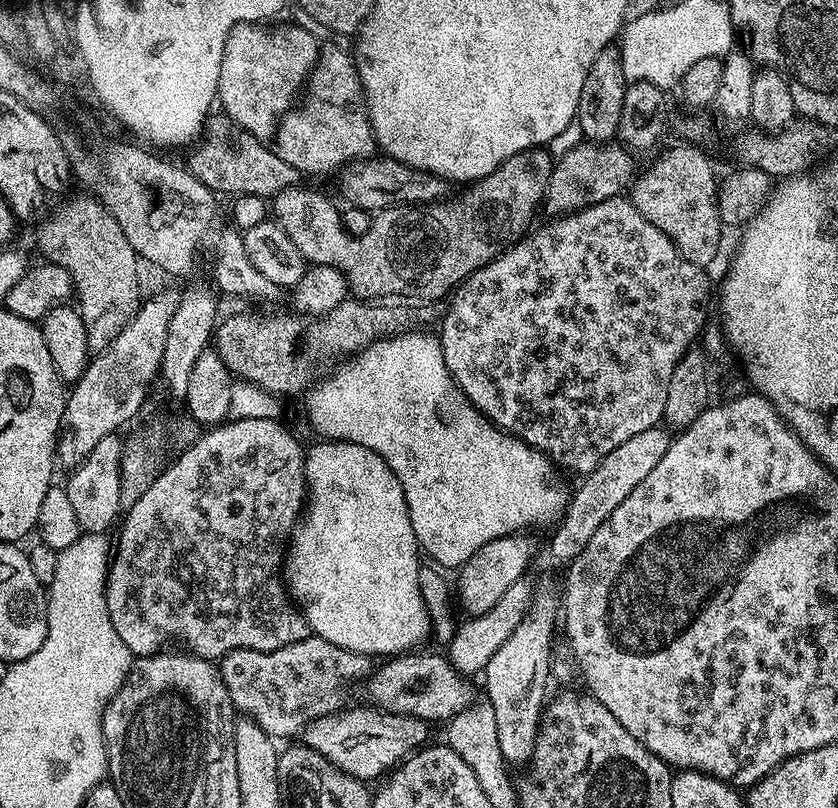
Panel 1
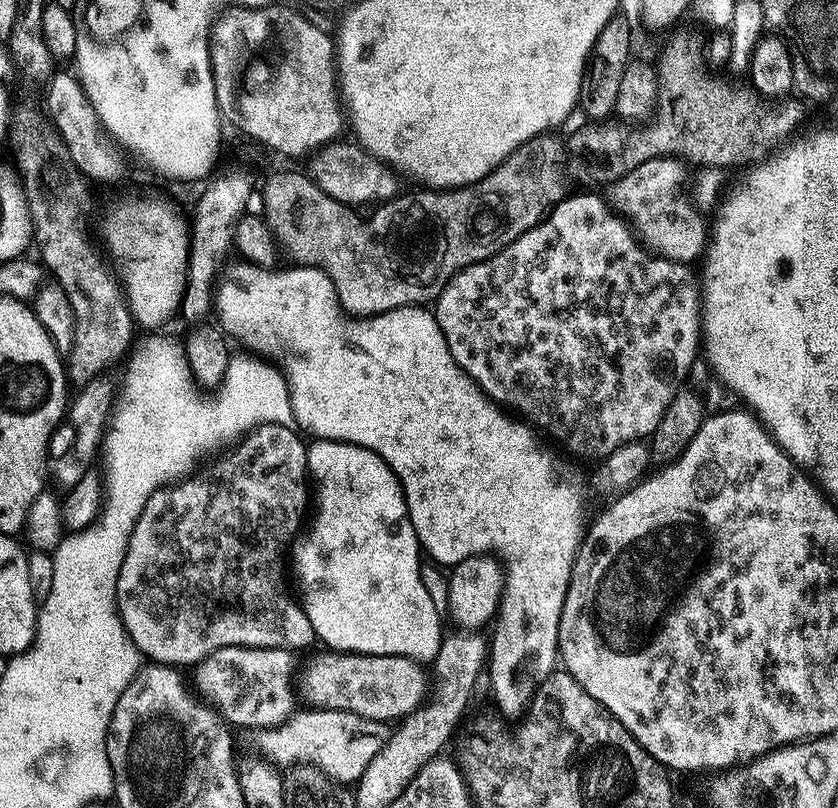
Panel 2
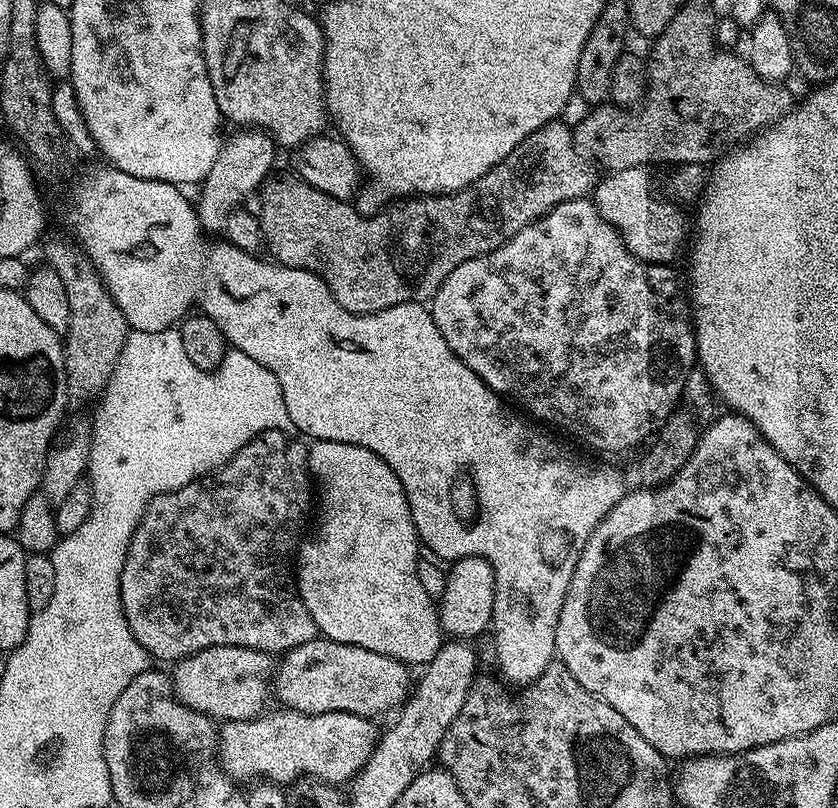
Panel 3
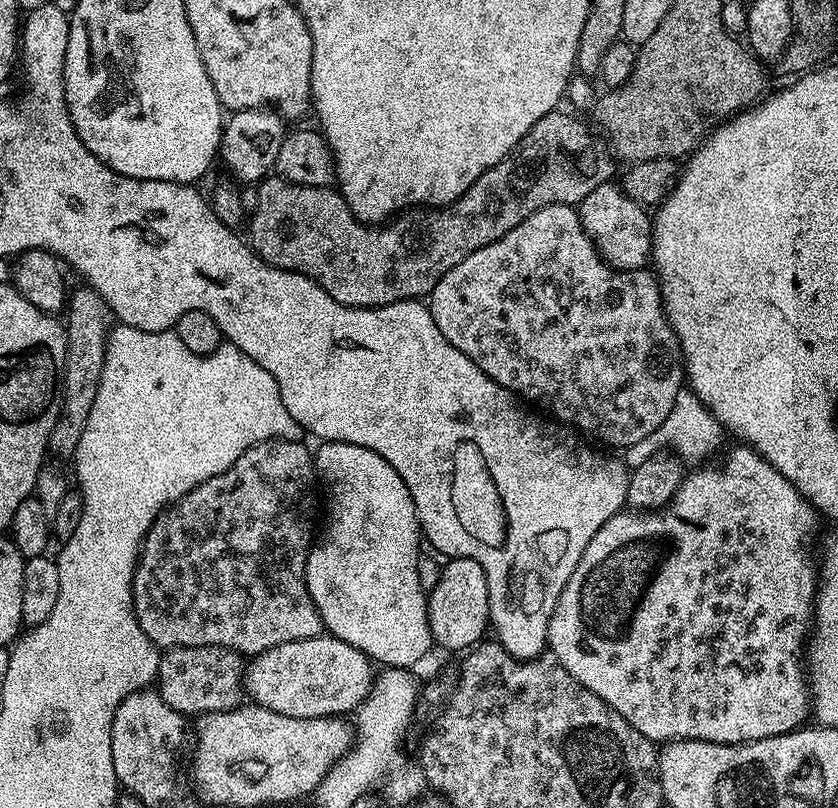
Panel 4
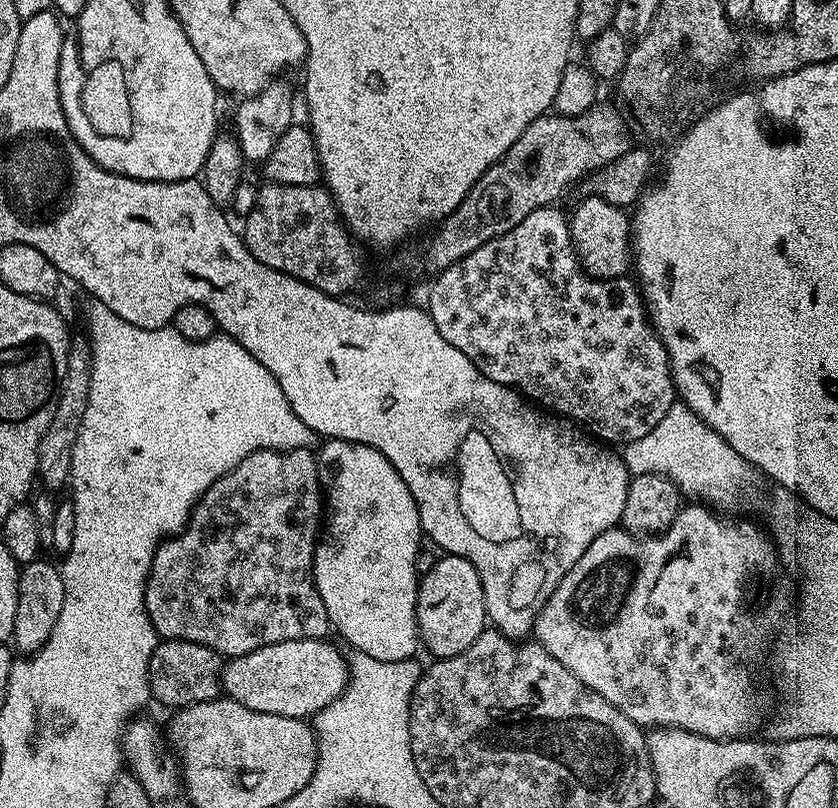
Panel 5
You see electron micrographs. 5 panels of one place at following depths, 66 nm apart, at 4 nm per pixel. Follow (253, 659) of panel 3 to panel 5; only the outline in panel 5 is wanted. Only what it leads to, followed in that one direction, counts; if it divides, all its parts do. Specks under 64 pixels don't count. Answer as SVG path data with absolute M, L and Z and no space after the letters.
M184 639L159 641L148 667L148 679L154 700L179 710L198 702L214 700L220 694L222 658L212 648Z

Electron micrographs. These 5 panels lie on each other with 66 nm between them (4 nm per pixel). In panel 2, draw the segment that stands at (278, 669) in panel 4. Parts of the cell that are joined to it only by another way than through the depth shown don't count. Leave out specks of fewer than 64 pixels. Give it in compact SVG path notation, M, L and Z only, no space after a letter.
M328 652L310 668L308 692L313 703L361 714L384 723L401 720L421 707L430 692L430 676L419 661L396 655Z

